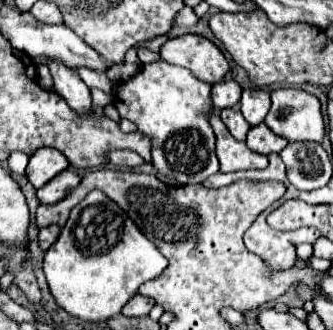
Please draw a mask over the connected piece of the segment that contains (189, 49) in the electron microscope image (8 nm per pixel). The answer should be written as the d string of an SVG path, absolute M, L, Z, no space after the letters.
M181 35L169 39L159 53L167 63L185 67L197 79L211 85L221 81L229 71L229 65L219 47L201 35Z

